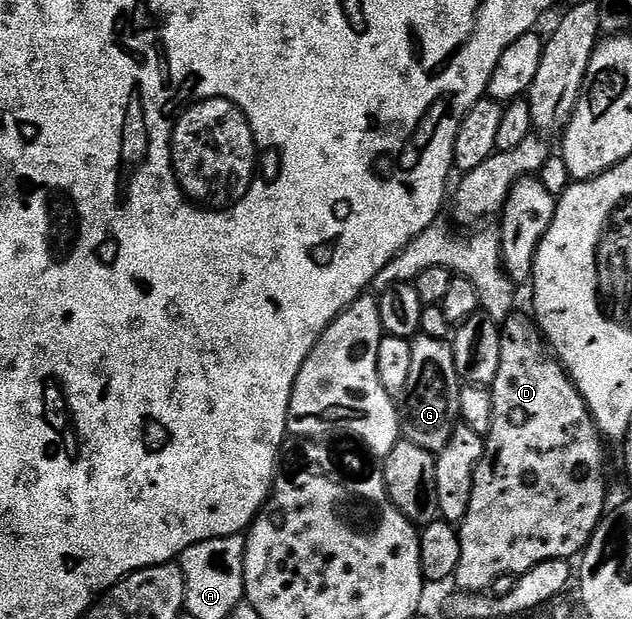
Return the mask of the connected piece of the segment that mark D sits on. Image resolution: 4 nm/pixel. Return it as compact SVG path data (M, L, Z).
M515 311L501 325L501 346L499 347L499 375L495 375L491 392L493 394L493 414L491 415L491 431L485 438L485 454L475 467L475 479L471 487L471 507L467 507L467 515L459 522L461 535L461 554L459 567L455 574L456 588L462 593L484 593L492 590L493 581L500 577L513 577L526 573L531 567L543 563L547 559L573 559L588 545L597 530L597 524L607 512L605 506L605 449L601 432L589 414L589 408L581 397L581 392L573 385L573 381L565 372L564 365L557 360L554 352L545 340L545 334L537 326L536 320L528 312Z

